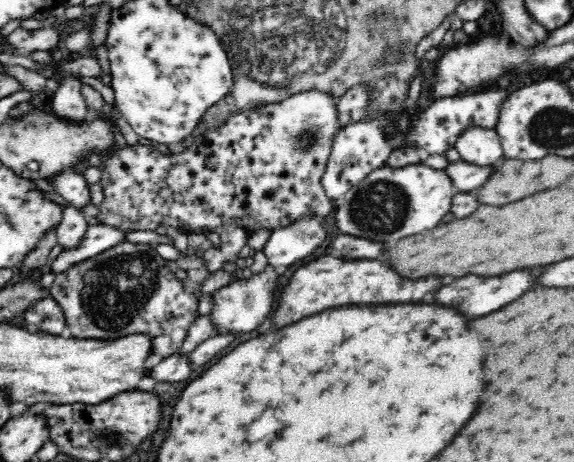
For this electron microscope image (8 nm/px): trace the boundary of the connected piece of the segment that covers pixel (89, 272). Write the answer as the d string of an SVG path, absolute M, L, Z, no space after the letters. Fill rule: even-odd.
M125 240L56 274L49 292L63 308L70 336L110 340L130 334L147 334L152 337L154 350L146 366L154 366L180 350L188 326L200 316L201 287L211 274L203 258L195 253L172 262L161 258L149 243ZM178 270L184 271L186 278L178 278Z

